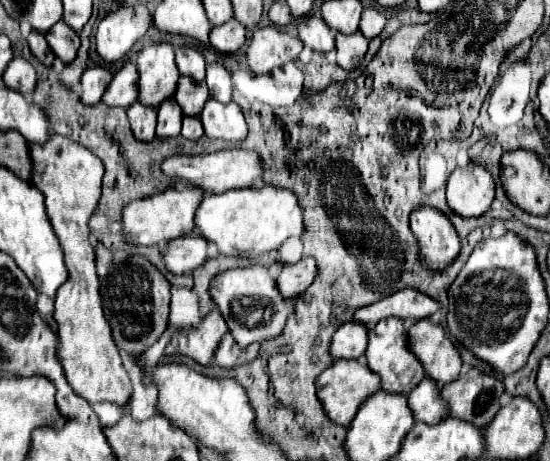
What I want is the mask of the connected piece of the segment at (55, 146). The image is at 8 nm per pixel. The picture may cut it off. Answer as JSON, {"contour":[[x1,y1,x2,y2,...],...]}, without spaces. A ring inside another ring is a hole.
{"contour":[[50,134,46,144,30,144,28,148,32,158,30,182,44,194,46,214,62,244,64,262,70,272,68,282,62,284,56,294,54,310,60,338,58,356,64,366,66,380,72,390,90,404,112,402,116,406,126,406,132,398,132,382,122,366,110,326,104,320,94,266,94,246,88,240,88,220,100,200,100,184,104,174,102,160,90,154,82,144,60,134]]}

